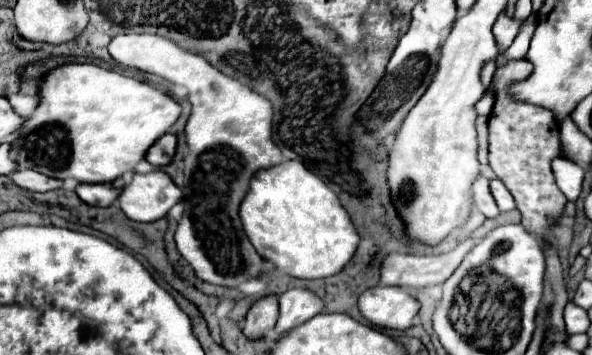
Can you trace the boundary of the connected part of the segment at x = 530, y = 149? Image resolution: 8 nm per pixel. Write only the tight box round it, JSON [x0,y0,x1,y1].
[488,60,566,244]

